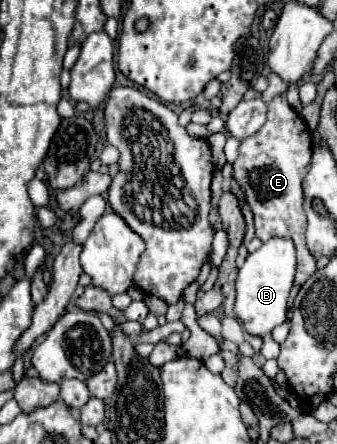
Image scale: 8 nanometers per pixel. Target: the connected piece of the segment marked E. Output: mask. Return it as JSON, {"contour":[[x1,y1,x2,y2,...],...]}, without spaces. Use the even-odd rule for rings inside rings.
{"contour":[[276,96,268,104,268,120,266,124,248,140,240,144,240,156,234,162,234,178,246,192,246,202,254,212,256,236,260,240,268,240,274,236,292,238,296,244,298,266,294,284,304,284,316,272,316,258,310,254,304,230,304,210,302,210,302,180,304,168,308,168,308,156,312,154,312,136,306,128,304,120,296,110,290,108,284,96]]}

